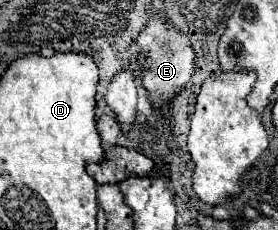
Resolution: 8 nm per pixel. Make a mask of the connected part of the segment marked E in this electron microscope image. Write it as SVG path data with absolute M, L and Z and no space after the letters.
M154 16L146 24L146 28L140 34L140 38L136 40L136 44L140 46L140 50L144 50L148 54L148 58L142 62L142 66L144 66L142 86L150 92L152 98L156 98L156 102L170 100L172 94L178 94L182 90L182 86L194 74L194 58L196 56L190 48L188 38L182 36L178 30L174 30L170 24L166 24L160 16Z

